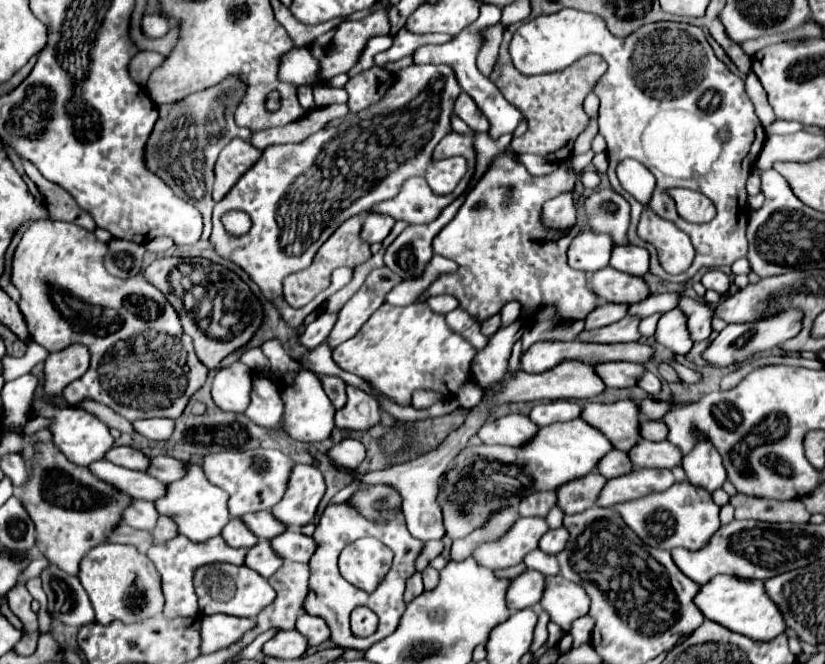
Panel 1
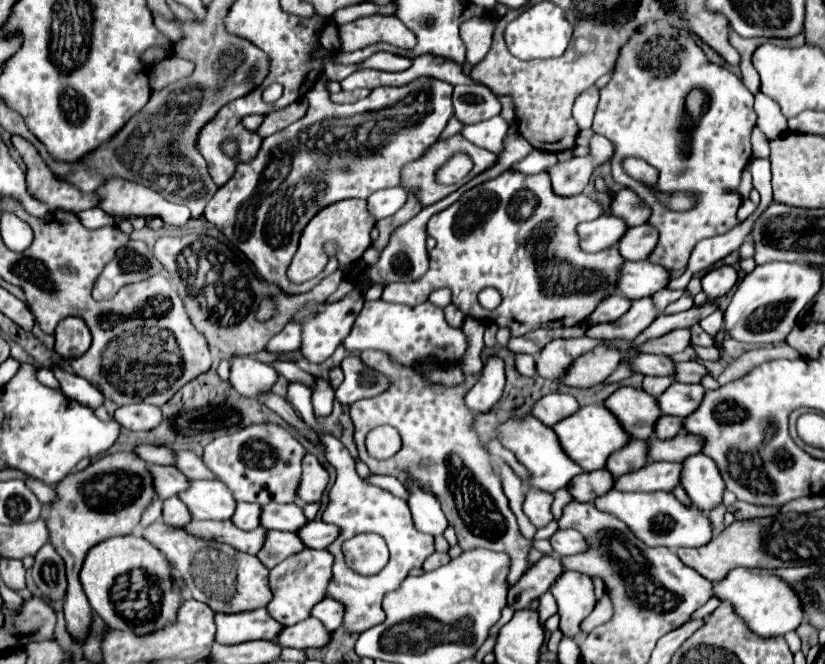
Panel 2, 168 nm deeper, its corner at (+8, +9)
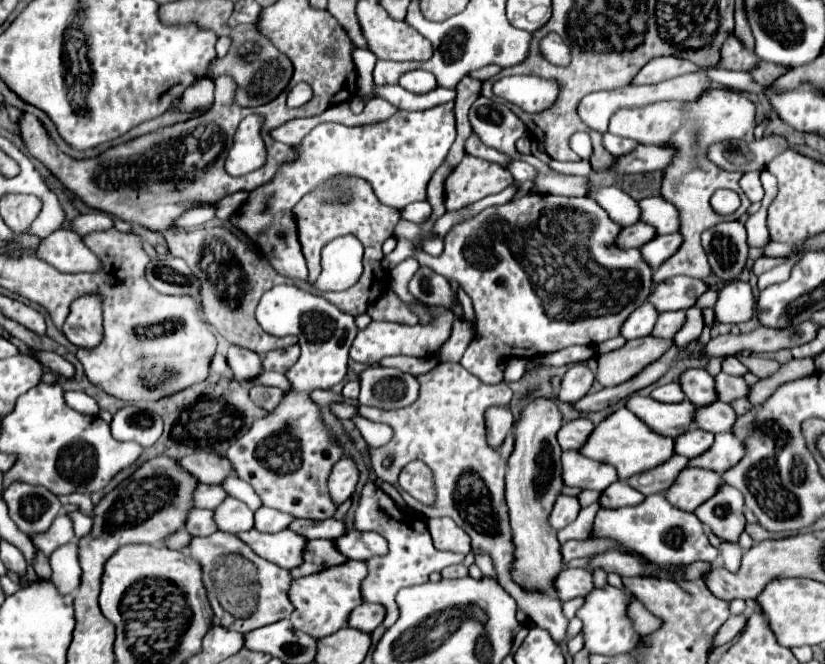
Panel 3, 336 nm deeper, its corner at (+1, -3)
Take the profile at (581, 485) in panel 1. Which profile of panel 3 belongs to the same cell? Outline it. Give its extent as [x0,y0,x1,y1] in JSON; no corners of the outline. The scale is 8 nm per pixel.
[599,482,645,508]

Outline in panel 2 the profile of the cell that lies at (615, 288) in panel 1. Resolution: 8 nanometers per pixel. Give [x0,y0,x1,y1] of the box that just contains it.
[618,260,670,298]

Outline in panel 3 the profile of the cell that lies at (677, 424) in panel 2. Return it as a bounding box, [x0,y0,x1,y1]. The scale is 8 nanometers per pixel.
[675,428,713,458]

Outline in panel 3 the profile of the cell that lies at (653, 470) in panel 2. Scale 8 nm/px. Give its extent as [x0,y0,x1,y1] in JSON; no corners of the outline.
[663,468,721,512]

